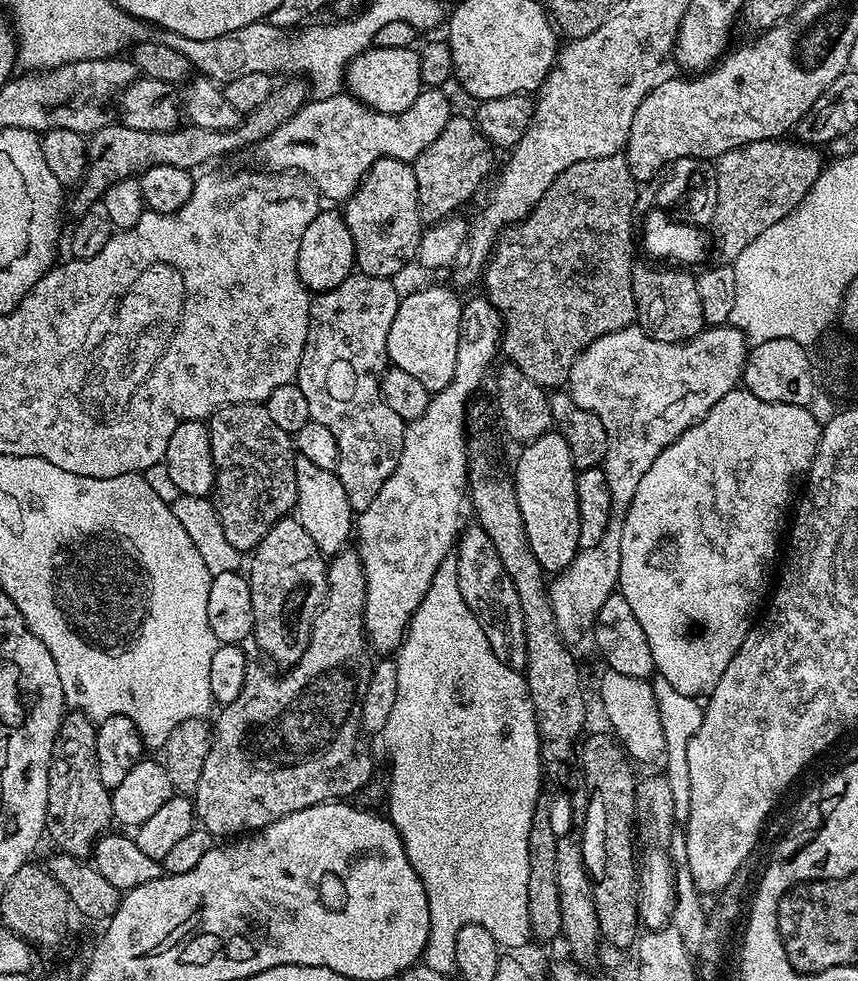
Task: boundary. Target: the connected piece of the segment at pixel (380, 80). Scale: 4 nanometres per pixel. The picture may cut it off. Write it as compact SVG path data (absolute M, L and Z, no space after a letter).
M373 46L359 52L346 69L346 88L366 106L386 114L405 112L422 91L420 53L415 47L379 48Z

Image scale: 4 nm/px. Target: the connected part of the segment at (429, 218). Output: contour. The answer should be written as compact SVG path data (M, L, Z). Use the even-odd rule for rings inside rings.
M453 115L446 122L442 134L418 154L412 164L414 178L418 178L418 206L420 219L425 225L434 224L445 219L457 210L475 194L480 183L488 176L492 168L494 149L488 139L480 133L475 119L471 115Z

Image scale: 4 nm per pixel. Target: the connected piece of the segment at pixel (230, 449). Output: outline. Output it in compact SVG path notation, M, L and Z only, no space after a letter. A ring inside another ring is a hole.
M263 403L227 404L210 417L207 426L216 467L216 513L230 546L244 554L255 550L269 530L295 509L296 445L293 437L270 418Z

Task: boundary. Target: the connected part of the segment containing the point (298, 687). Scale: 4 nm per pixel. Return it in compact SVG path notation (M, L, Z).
M345 550L327 561L328 566L328 597L316 615L312 627L310 642L298 663L287 669L284 676L275 676L271 667L263 668L256 662L249 663L246 670L246 682L242 682L242 690L234 702L223 705L219 709L220 717L212 728L212 745L210 754L206 754L206 766L202 766L202 778L198 778L198 786L194 793L196 819L199 827L211 832L216 838L236 838L241 834L259 832L261 828L270 826L270 822L278 822L278 818L286 818L286 814L294 814L298 810L306 810L310 806L318 806L329 802L340 802L352 798L359 788L364 788L372 780L372 752L368 749L365 733L360 724L360 707L362 698L366 698L366 686L370 682L370 674L374 667L373 653L370 651L367 636L364 635L364 603L366 602L366 582L364 567L360 561L359 551Z

